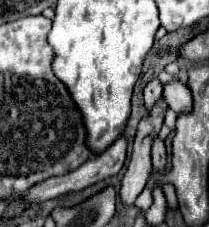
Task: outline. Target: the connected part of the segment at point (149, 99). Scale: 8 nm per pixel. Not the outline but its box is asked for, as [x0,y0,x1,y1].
[145,78,163,112]

